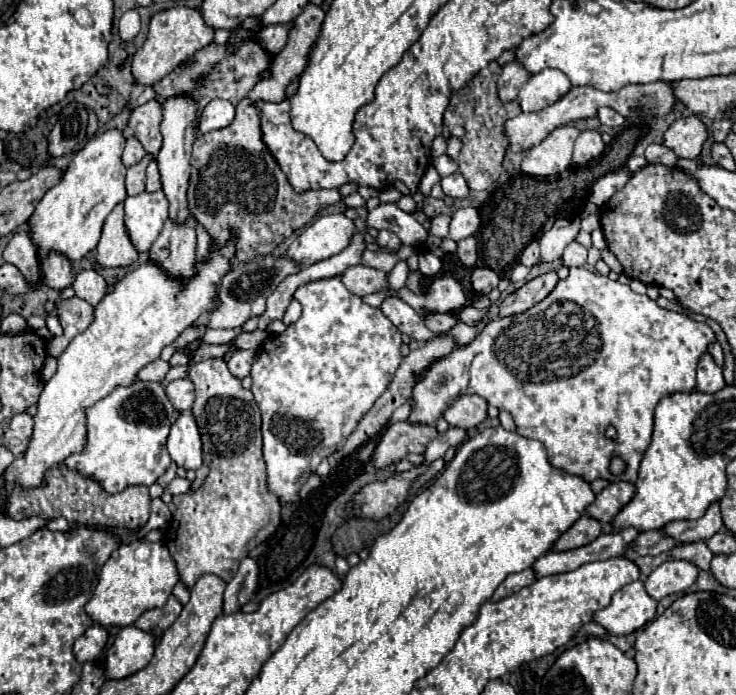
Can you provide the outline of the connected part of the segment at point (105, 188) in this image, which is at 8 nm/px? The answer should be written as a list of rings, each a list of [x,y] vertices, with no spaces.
[[[107,130],[95,134],[79,152],[75,152],[69,168],[37,204],[31,216],[31,238],[39,246],[41,256],[49,250],[63,252],[69,260],[81,260],[87,252],[95,250],[101,228],[109,212],[127,198],[125,192],[125,166],[121,154],[127,136],[121,130]]]

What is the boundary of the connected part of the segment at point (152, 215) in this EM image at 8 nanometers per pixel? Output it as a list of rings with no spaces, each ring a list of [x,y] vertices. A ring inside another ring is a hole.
[[[163,190],[141,192],[125,200],[125,226],[133,246],[147,252],[159,236],[163,222],[169,216],[169,200]]]

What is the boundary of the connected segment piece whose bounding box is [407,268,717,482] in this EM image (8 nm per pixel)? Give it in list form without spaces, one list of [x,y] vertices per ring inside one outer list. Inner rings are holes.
[[[571,268],[569,276],[559,280],[545,300],[517,316],[491,320],[469,346],[459,346],[447,358],[437,360],[415,384],[415,406],[407,420],[435,424],[461,394],[477,394],[485,398],[487,404],[507,410],[517,424],[517,434],[543,442],[551,466],[581,476],[587,482],[597,478],[635,482],[639,462],[651,442],[655,404],[665,396],[691,392],[695,388],[697,366],[713,342],[717,342],[717,336],[705,322],[695,322],[685,314],[665,310],[647,294],[635,294],[629,286],[613,282],[607,276],[585,268]],[[609,424],[617,428],[617,440],[605,438]],[[613,454],[619,454],[627,464],[621,476],[609,472]]]

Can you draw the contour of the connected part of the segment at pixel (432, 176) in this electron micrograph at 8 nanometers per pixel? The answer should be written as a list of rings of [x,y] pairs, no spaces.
[[[430,165],[420,181],[419,189],[425,196],[429,196],[432,187],[436,183],[439,183],[440,180],[440,175],[436,171],[436,169],[432,165]]]

